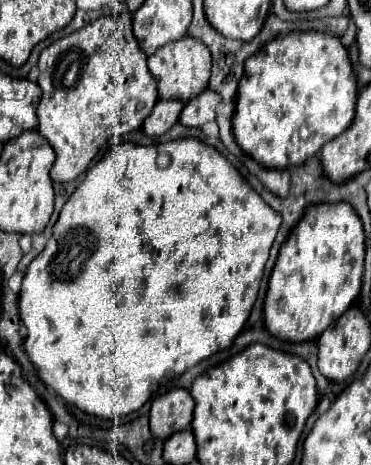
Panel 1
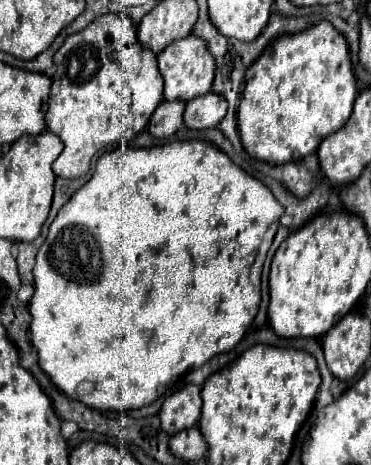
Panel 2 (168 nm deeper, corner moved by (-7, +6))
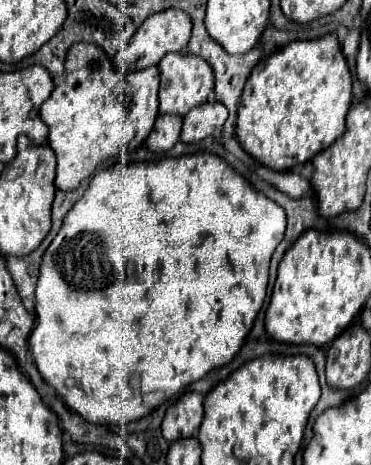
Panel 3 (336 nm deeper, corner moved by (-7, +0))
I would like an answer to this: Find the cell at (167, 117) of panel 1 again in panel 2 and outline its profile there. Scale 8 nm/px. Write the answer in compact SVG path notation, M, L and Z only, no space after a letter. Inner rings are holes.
M163 100L157 110L153 112L151 120L149 120L149 132L155 138L169 138L173 136L179 126L183 124L183 100L175 100L175 102L167 102Z

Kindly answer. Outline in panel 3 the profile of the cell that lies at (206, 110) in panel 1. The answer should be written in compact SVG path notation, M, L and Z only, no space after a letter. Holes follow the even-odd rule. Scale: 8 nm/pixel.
M205 102L189 110L183 118L181 142L199 142L213 134L215 128L223 126L227 120L227 108L219 102Z

